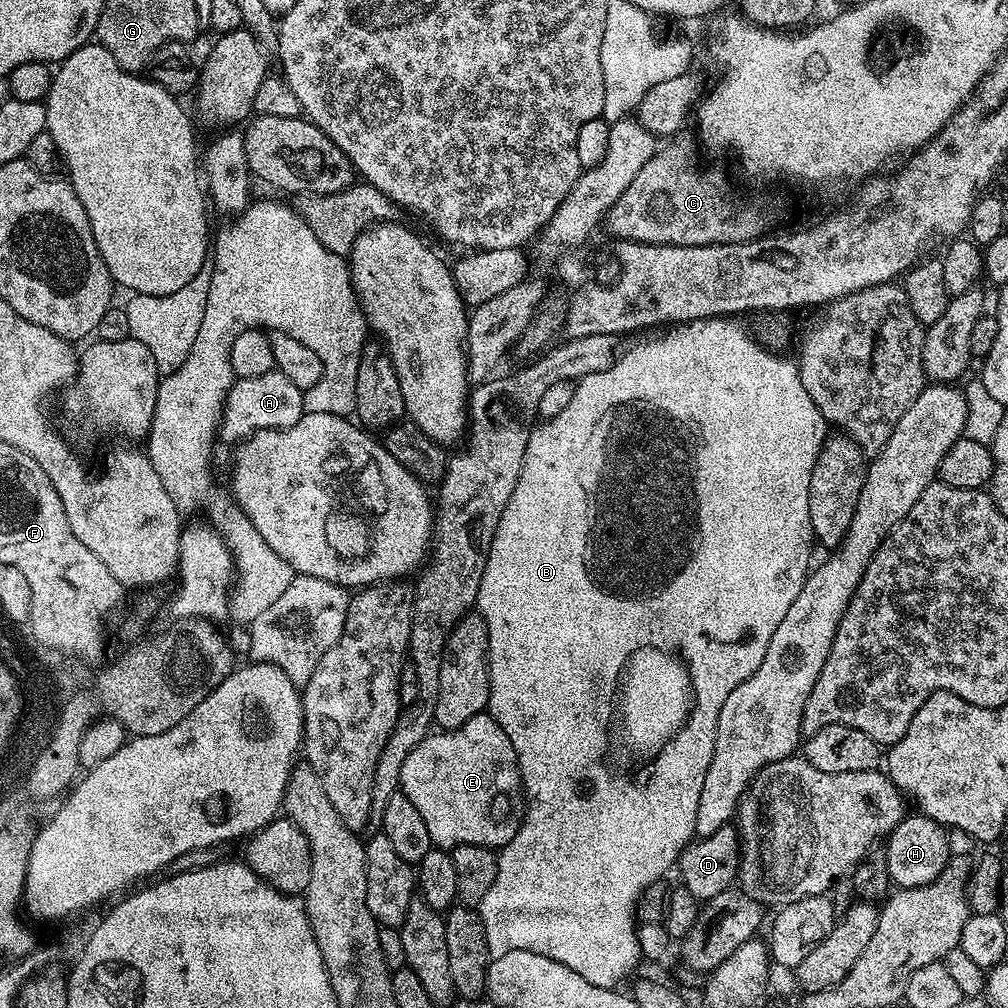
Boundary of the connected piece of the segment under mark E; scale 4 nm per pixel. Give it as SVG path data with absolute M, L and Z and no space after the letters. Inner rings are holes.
M487 711L474 714L474 718L470 718L465 724L457 728L433 731L422 742L418 742L418 746L414 746L414 750L410 750L410 754L406 754L406 760L402 762L399 791L404 792L406 798L410 798L410 802L414 802L414 807L418 809L418 815L421 816L422 822L426 822L426 830L430 830L433 845L445 850L457 848L460 844L473 844L474 846L486 846L493 850L499 850L510 842L510 838L520 829L520 823L524 820L524 806L526 803L524 783L520 777L516 751L510 742L510 738L506 738L506 730L502 730L502 726L498 726L498 722L493 716L488 715Z

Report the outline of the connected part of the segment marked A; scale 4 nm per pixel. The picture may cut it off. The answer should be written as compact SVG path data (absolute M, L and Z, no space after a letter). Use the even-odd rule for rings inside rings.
M273 370L266 374L258 374L258 378L236 378L225 400L224 412L220 416L218 436L223 443L225 440L229 446L232 446L258 430L294 426L294 422L302 419L304 414L304 392L298 386L294 386L294 382L286 378L286 374Z

